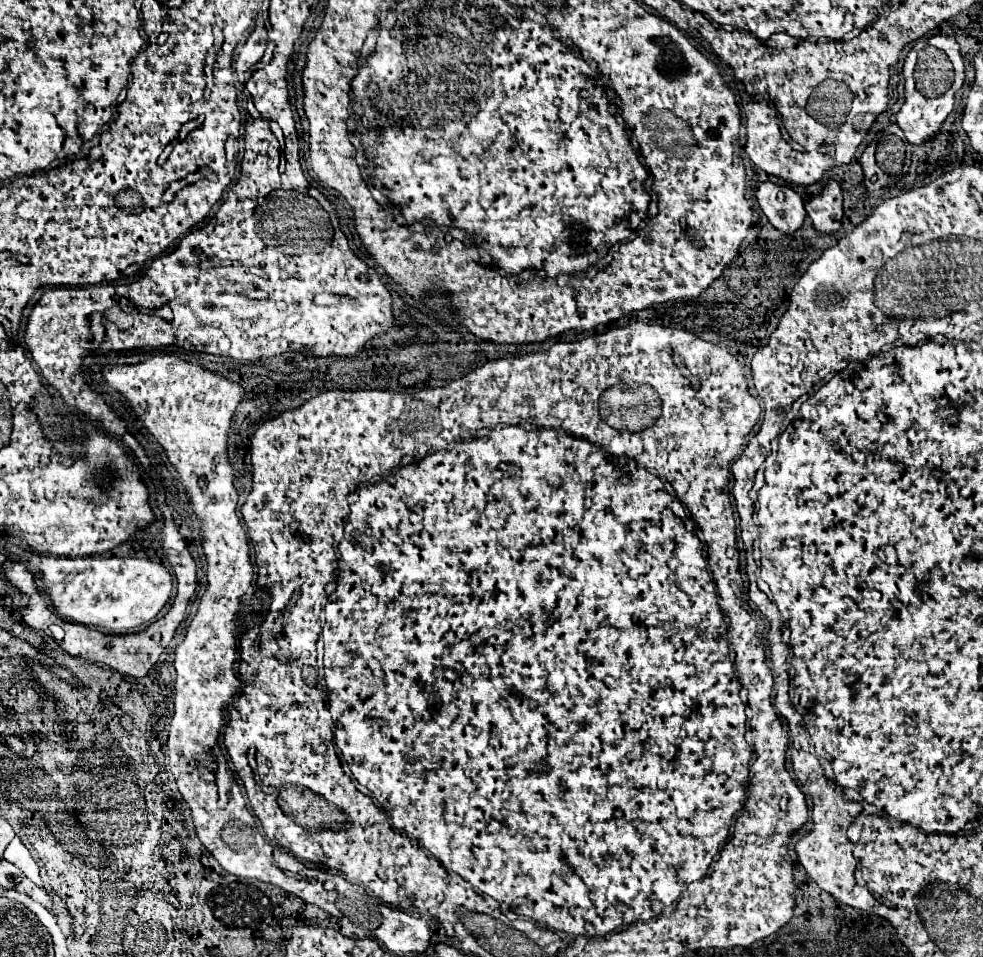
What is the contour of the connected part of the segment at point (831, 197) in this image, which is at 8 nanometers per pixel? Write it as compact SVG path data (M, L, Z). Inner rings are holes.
M830 179L822 191L804 203L806 213L812 219L814 227L822 233L832 233L840 229L842 223L842 189Z

